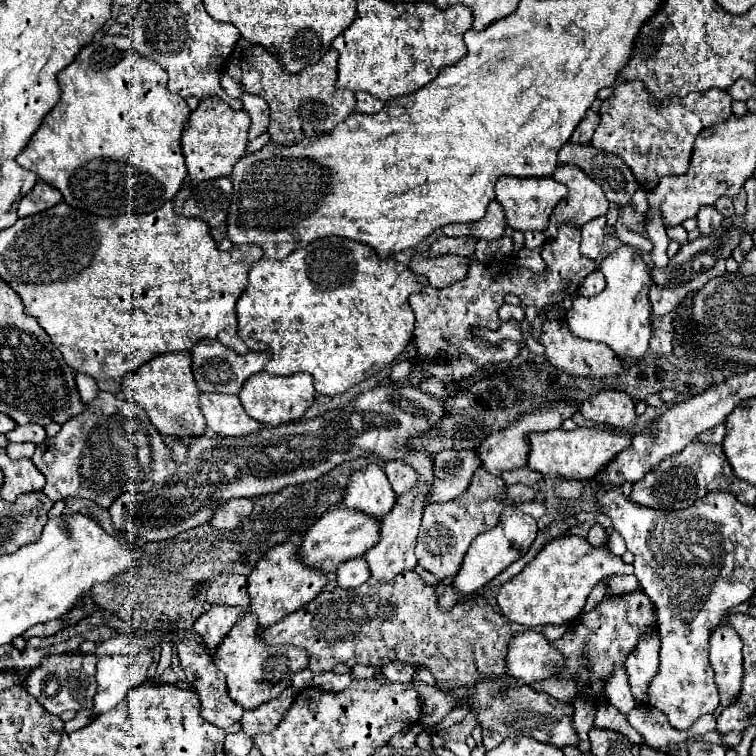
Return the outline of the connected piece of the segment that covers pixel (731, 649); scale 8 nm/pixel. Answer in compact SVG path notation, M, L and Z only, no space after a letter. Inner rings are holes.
M726 623L714 629L710 637L710 665L716 673L714 681L718 687L720 703L724 707L732 705L740 693L742 685L742 639Z

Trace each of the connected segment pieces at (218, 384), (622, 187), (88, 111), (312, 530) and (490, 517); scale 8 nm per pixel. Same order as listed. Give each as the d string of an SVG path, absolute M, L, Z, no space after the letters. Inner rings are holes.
M202 339L200 343L196 343L196 347L192 349L192 373L194 379L200 387L200 391L212 391L212 393L232 393L236 395L244 381L260 371L264 371L264 363L268 361L268 353L266 351L248 351L246 355L234 353L232 349L220 345L220 341L214 339Z
M566 143L558 153L558 163L578 165L584 169L584 173L604 189L608 201L620 207L628 205L640 187L632 169L620 159L620 155L600 151L592 145Z
M104 37L104 43L86 45L78 57L58 73L60 101L18 155L18 163L56 187L70 207L102 217L150 213L170 201L182 187L186 165L180 139L192 111L180 95L166 89L166 73L156 61L136 51L120 51L108 39L110 37Z
M342 505L326 511L320 519L316 519L304 533L302 533L302 543L300 543L300 559L306 567L318 569L322 573L336 571L336 565L342 561L362 557L366 549L376 545L376 533L378 533L380 523L372 521L372 517L364 513L356 513L350 509L344 509Z
M478 469L474 473L472 483L466 489L466 493L462 493L460 497L456 497L448 503L426 505L424 515L422 515L420 533L418 533L418 543L416 543L418 565L422 565L426 571L430 571L438 581L452 579L458 573L464 553L470 547L472 539L484 531L490 531L492 527L496 527L500 521L500 513L506 507L522 509L524 503L514 503L504 497L506 487L508 485L500 477L492 477L488 471Z

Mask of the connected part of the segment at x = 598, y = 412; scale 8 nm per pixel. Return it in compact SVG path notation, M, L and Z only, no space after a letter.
M600 391L598 395L592 395L580 405L580 413L584 419L610 425L614 429L628 429L636 423L636 409L634 401L622 393L622 391Z

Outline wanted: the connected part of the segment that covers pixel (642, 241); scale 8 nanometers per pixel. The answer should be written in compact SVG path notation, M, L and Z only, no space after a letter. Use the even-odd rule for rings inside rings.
M620 210L617 223L615 225L616 233L620 241L623 244L633 246L637 249L644 250L650 253L652 249L652 244L646 237L642 237L640 234L634 234L631 230L628 230L622 224L622 211Z

